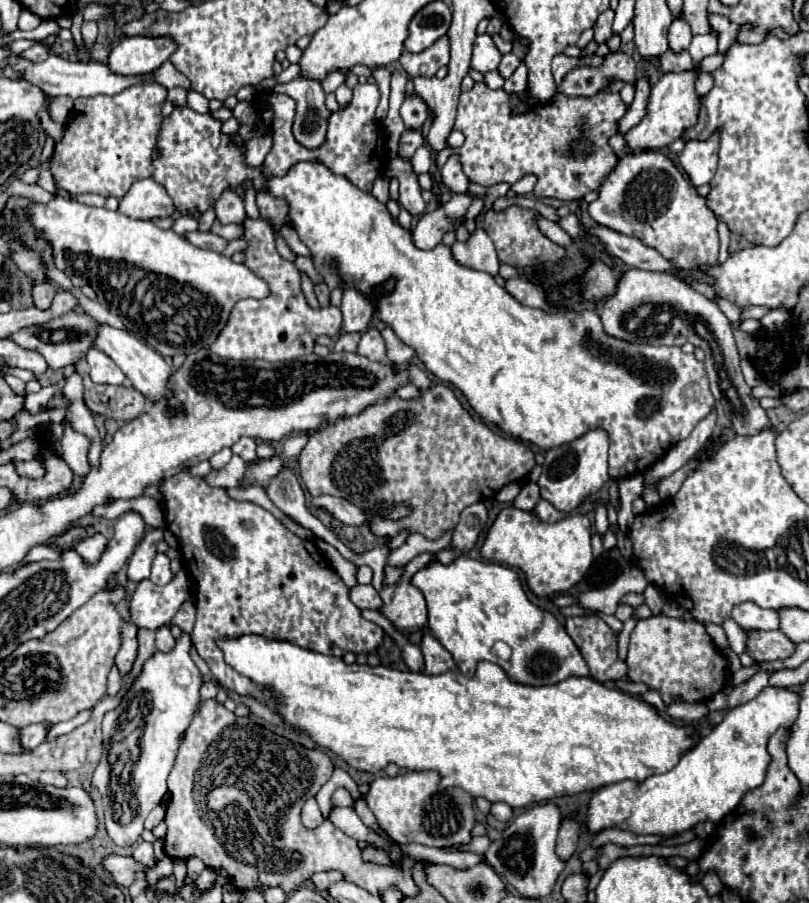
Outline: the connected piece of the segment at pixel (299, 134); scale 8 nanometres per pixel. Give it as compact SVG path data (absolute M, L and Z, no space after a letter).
M296 77L290 83L277 84L274 93L283 93L296 99L296 119L294 119L294 137L308 149L320 147L326 133L326 119L330 111L324 105L324 91L318 81Z

